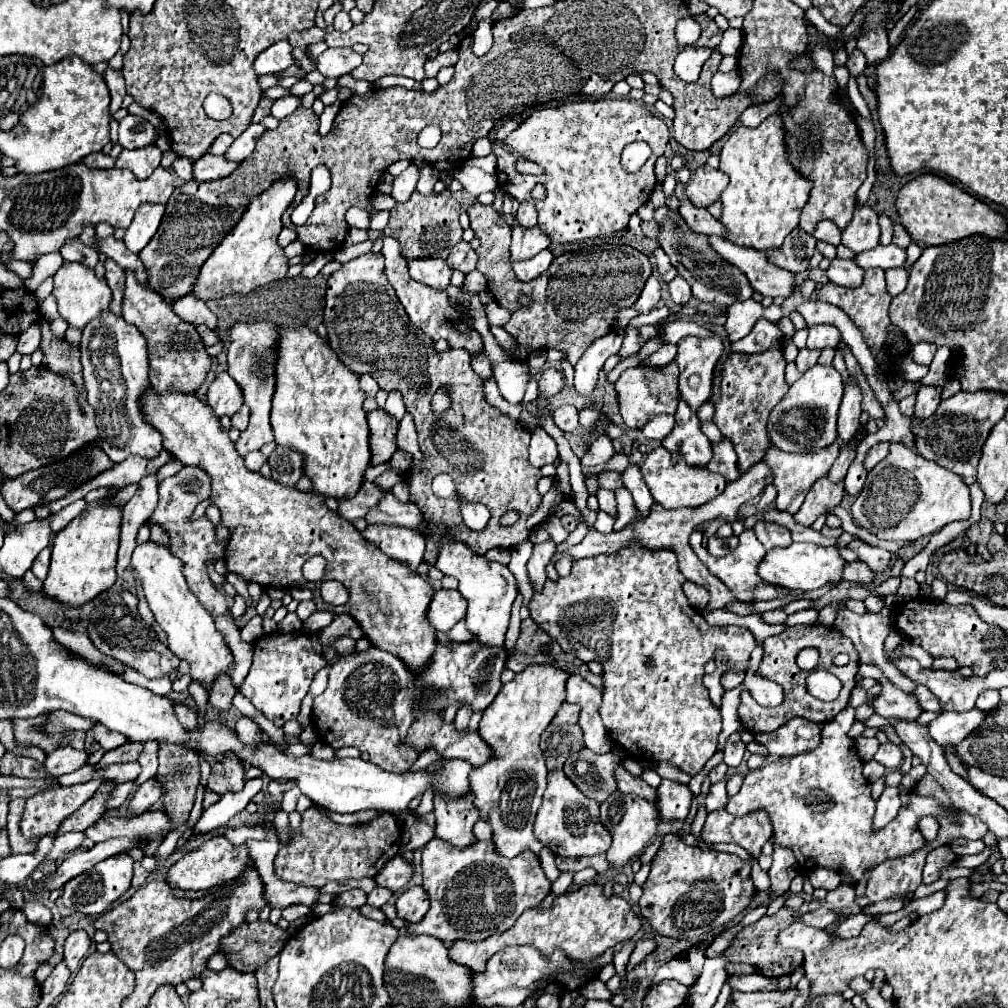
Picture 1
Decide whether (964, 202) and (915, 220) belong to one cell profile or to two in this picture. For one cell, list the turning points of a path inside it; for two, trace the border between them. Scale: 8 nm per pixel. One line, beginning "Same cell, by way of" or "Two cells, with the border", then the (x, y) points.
Same cell, by way of (927, 204)

